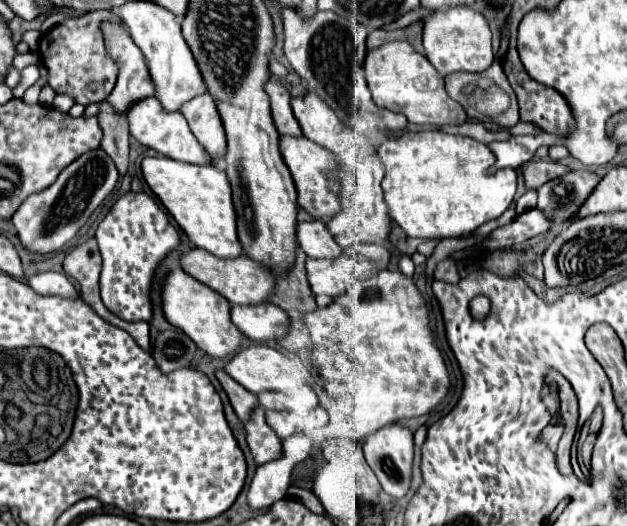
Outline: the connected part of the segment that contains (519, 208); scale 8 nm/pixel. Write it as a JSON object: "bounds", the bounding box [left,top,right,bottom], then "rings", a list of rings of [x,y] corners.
{"bounds":[515,191,537,213],"rings":[[[527,191],[525,195],[521,195],[521,197],[517,199],[515,211],[517,211],[517,213],[525,213],[525,211],[533,209],[535,203],[537,203],[537,191]]]}

